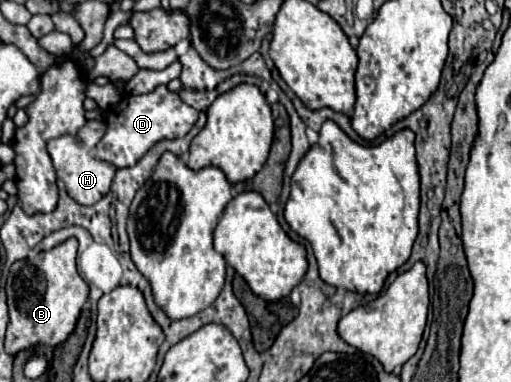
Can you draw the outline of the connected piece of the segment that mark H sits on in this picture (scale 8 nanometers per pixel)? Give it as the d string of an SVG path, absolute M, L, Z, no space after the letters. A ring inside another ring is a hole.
M87 121L77 131L77 135L63 135L63 137L51 139L47 143L47 151L53 159L57 177L65 183L65 189L67 189L69 197L73 197L79 205L95 205L103 195L107 195L107 191L111 187L111 181L113 181L113 175L117 171L115 165L111 165L107 161L101 161L101 159L95 159L91 155L93 147L103 137L103 133L105 133L105 123L103 121Z

